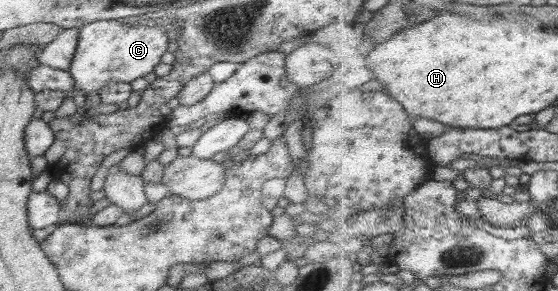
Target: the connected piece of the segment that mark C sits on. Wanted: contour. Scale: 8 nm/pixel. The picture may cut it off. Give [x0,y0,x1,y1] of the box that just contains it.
[67,19,170,97]

